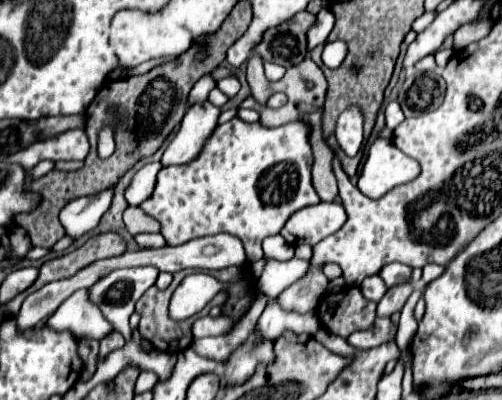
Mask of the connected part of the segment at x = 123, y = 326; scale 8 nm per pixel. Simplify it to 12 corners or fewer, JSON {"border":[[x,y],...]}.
{"border":[[154,266],[120,268],[90,290],[125,340],[130,314],[160,274]]}

